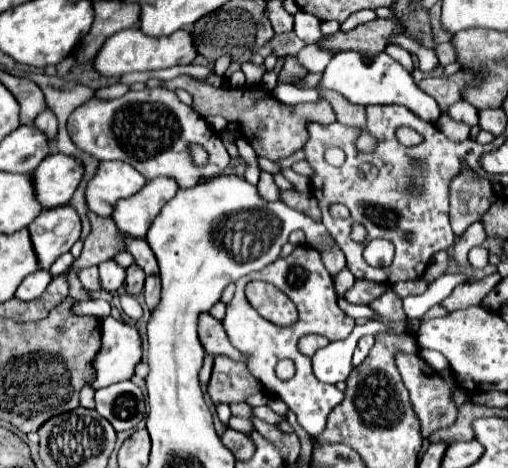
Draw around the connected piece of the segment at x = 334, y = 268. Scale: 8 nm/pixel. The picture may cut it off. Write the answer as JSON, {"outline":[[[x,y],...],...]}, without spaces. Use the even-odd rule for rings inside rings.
{"outline":[[[332,239],[332,249],[328,249],[328,253],[320,253],[322,255],[322,263],[324,267],[328,269],[328,273],[332,277],[336,277],[344,267],[346,267],[346,259],[344,259],[344,253],[338,249],[336,241]]]}

